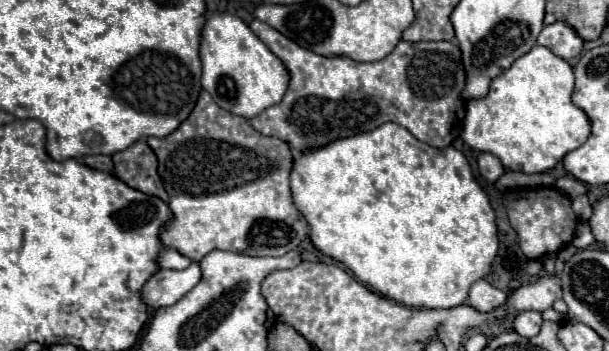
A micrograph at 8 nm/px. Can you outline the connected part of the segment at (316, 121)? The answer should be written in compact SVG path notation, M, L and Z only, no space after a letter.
M258 19L250 23L250 29L282 61L282 65L290 75L288 89L282 101L264 109L260 115L252 117L250 123L256 131L264 135L272 135L282 141L288 141L296 153L310 147L326 145L340 137L376 129L388 121L406 127L418 141L428 143L432 147L452 145L452 141L462 131L466 101L462 101L460 93L466 85L466 73L462 65L460 47L454 41L420 41L420 43L400 41L396 49L384 59L374 63L356 63L350 57L322 57L308 49L302 49L300 45L296 45L294 41L290 41L288 37L284 37L282 33L278 33L276 29L272 29L270 25Z

